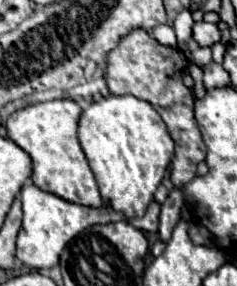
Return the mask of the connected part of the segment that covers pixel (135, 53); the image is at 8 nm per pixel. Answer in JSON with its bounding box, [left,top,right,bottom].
[104,28,206,188]

